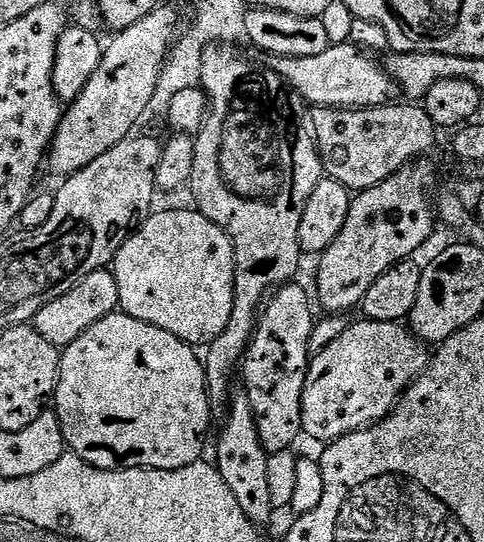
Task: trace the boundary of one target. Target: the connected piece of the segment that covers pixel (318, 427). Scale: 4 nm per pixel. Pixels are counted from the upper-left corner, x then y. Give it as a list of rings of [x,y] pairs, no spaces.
[[[362,318],[360,322],[350,322],[345,332],[335,337],[327,349],[316,352],[309,360],[301,402],[301,430],[306,436],[318,439],[321,445],[328,445],[351,431],[359,431],[384,419],[396,407],[405,388],[425,369],[426,344],[408,326],[367,318]]]

